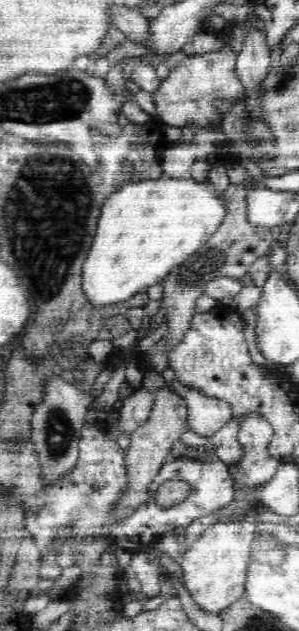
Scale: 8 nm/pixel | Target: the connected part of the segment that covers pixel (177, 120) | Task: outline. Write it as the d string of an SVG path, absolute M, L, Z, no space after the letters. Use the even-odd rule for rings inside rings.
M229 45L222 51L188 57L182 61L182 64L170 70L168 78L152 94L156 104L155 117L165 125L185 129L188 134L196 133L200 127L216 131L222 112L214 106L214 101L242 101L245 97L245 88L237 77L236 61L237 53ZM190 123L192 125L188 125Z

